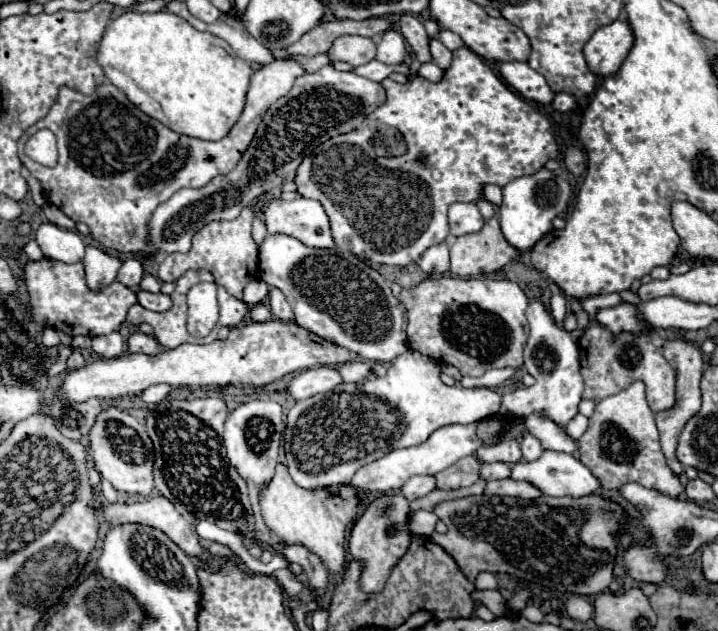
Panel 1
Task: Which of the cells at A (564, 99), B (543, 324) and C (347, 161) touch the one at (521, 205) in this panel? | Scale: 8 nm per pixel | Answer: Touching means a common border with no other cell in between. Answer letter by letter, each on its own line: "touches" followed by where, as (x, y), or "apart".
A: apart
B: apart
C: touches (522, 176)

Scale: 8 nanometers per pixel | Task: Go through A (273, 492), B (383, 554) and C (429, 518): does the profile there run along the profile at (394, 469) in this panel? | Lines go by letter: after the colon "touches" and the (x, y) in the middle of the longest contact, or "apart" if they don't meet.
A: touches (357, 489)
B: touches (386, 493)
C: apart

